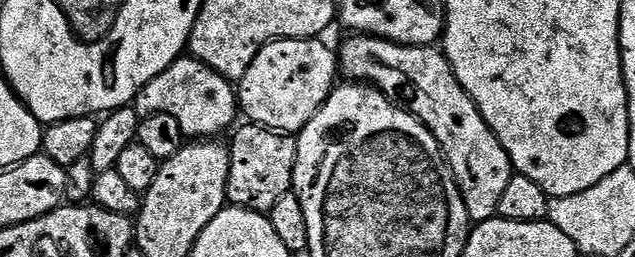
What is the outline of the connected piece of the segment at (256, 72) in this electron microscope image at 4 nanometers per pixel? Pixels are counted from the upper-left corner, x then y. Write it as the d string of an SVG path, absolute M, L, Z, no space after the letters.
M324 38L316 39L275 39L258 51L255 61L247 69L247 73L236 88L239 100L239 111L250 123L258 123L260 127L266 127L272 131L286 133L300 133L304 127L319 113L319 109L327 101L332 93L335 80L339 75L339 55L325 44Z

